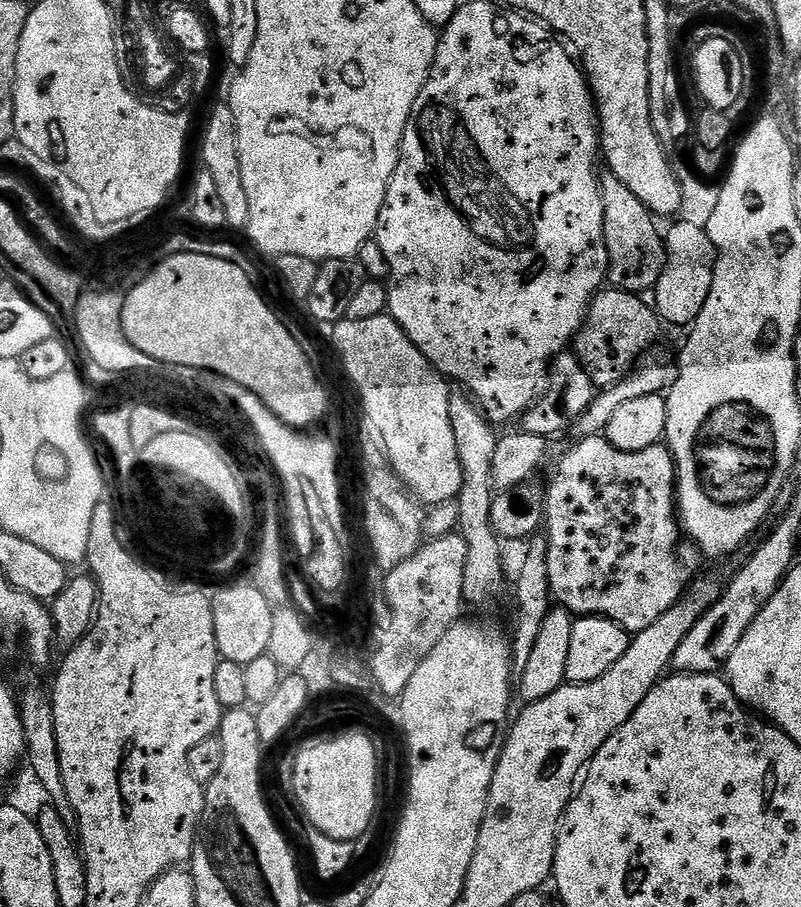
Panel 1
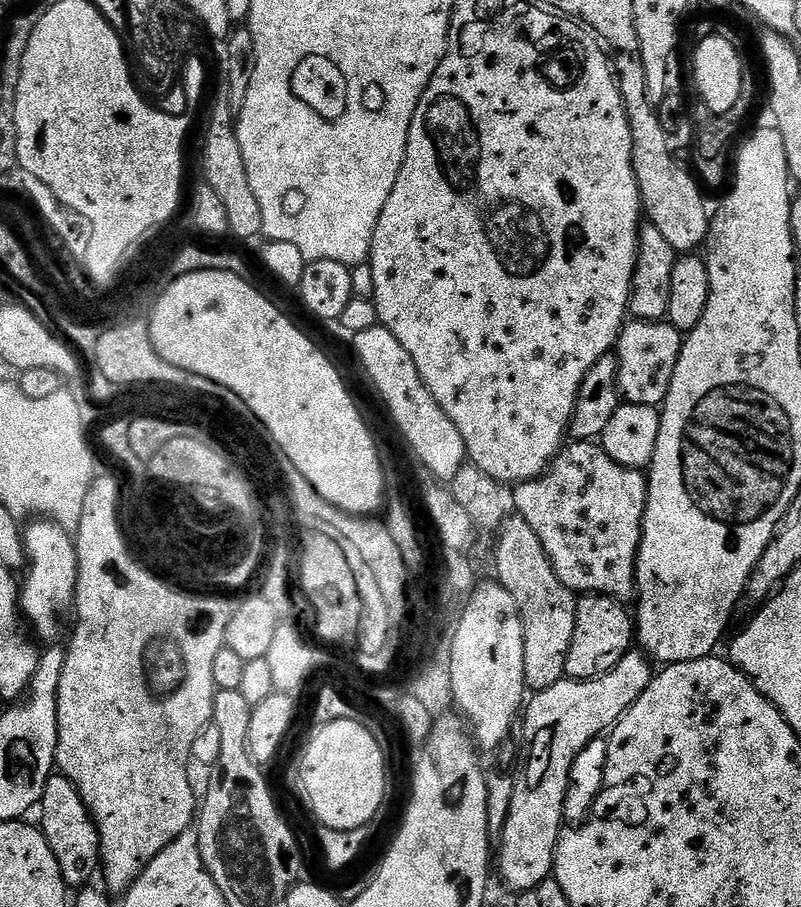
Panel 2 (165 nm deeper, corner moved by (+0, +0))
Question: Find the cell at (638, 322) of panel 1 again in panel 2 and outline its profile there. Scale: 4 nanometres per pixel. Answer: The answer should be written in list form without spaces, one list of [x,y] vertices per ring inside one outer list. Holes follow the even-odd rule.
[[[629,321],[617,340],[621,399],[632,405],[659,407],[669,394],[683,344],[683,333],[665,321]]]

